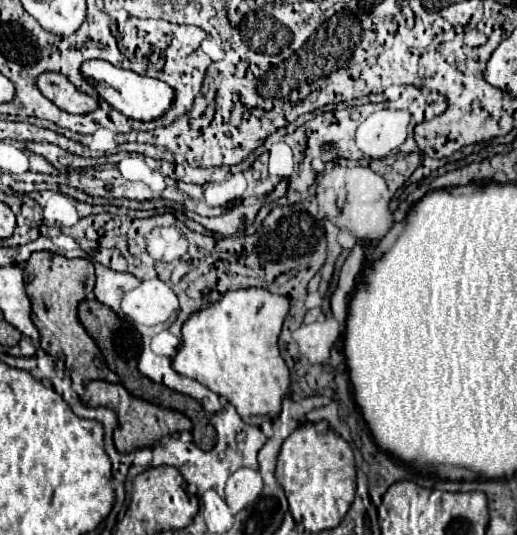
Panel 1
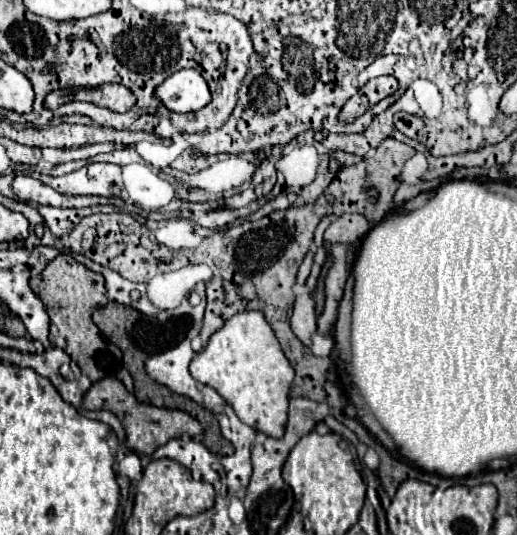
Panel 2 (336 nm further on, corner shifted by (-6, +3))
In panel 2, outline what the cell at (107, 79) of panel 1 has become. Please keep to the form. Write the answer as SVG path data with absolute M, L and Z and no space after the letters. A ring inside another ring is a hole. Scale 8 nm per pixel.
M180 69L154 89L160 105L174 113L190 113L206 107L210 91L204 77L194 69Z

